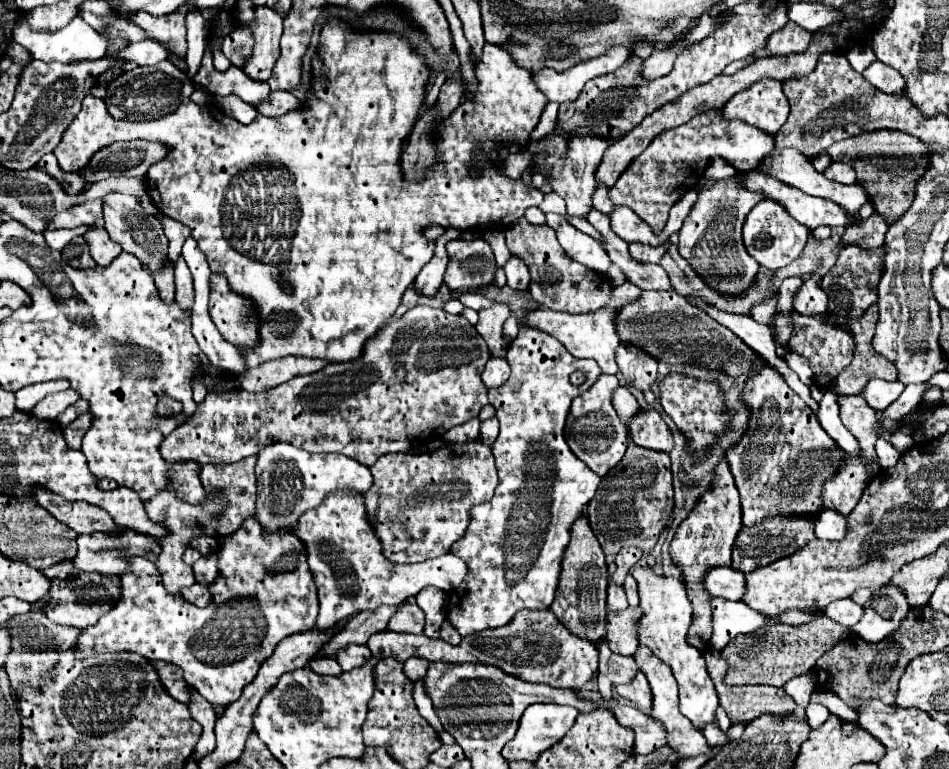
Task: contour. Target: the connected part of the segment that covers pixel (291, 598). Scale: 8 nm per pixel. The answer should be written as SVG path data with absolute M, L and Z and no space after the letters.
M247 518L237 532L227 538L219 538L217 544L217 578L209 586L213 602L207 608L155 604L155 590L147 592L149 598L145 600L151 602L147 602L145 608L137 608L135 604L127 606L127 602L121 600L109 614L103 614L97 624L81 630L73 644L75 658L85 660L105 652L135 652L147 660L163 660L181 668L185 682L197 688L197 692L211 704L229 706L235 702L241 696L243 686L253 682L259 666L273 654L275 646L283 638L313 628L317 618L317 588L313 586L313 578L305 562L305 546L285 530L271 534L265 532L255 518Z

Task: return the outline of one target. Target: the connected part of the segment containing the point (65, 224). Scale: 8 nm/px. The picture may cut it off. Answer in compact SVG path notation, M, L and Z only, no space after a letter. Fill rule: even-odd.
M87 200L83 204L75 204L61 214L55 214L53 220L49 220L45 230L61 230L61 228L77 228L77 226L93 226L101 224L101 202L99 200Z

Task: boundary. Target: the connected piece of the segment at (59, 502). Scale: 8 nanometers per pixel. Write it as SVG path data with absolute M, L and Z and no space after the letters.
M35 490L35 500L51 512L61 524L73 528L77 534L89 534L89 532L107 532L107 534L117 534L117 526L111 520L111 516L97 508L89 506L87 502L67 502L61 496L49 494L45 490Z

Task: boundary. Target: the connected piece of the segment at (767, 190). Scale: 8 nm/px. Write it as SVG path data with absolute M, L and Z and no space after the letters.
M759 170L743 172L743 174L739 174L739 180L741 180L741 184L743 184L747 190L759 192L765 200L773 200L773 202L781 204L781 206L789 212L789 216L791 216L793 220L797 220L799 224L803 224L807 230L815 230L815 228L819 228L819 226L831 226L831 228L833 228L833 226L849 226L849 224L853 222L853 220L849 218L847 210L841 208L839 204L829 202L829 200L825 200L825 198L815 198L815 196L801 194L801 190L797 190L795 186L789 186L789 184L785 184L785 182L779 182L777 178L771 178L771 176L767 176L767 174L759 172Z

